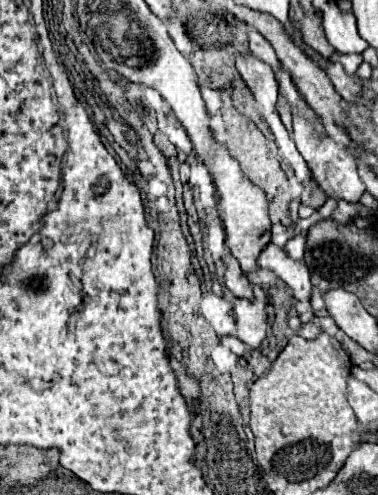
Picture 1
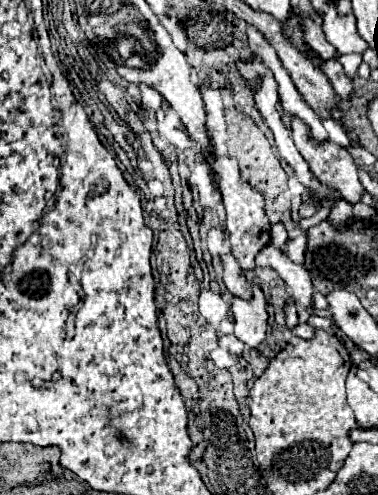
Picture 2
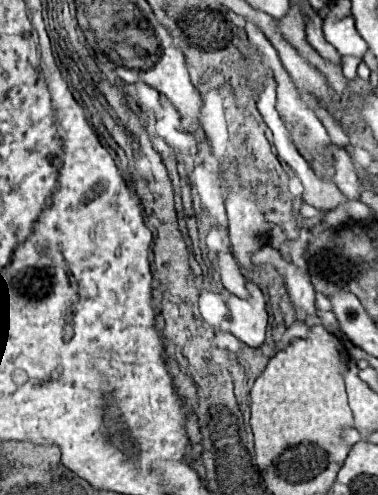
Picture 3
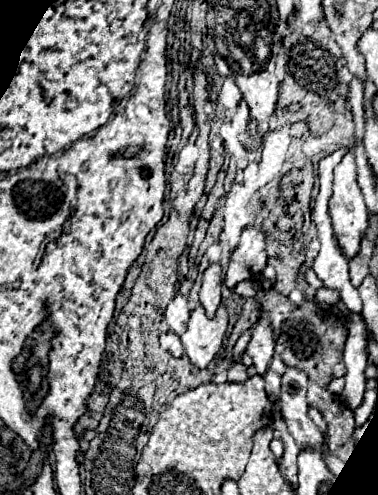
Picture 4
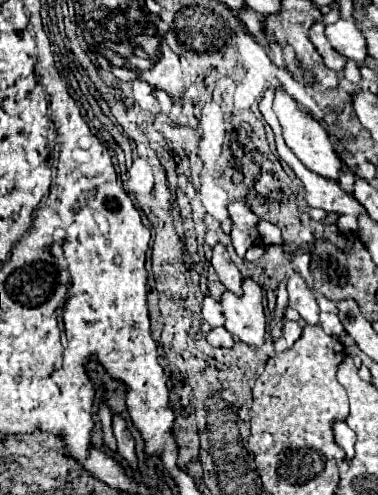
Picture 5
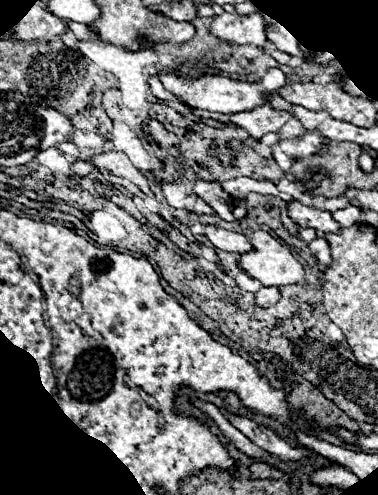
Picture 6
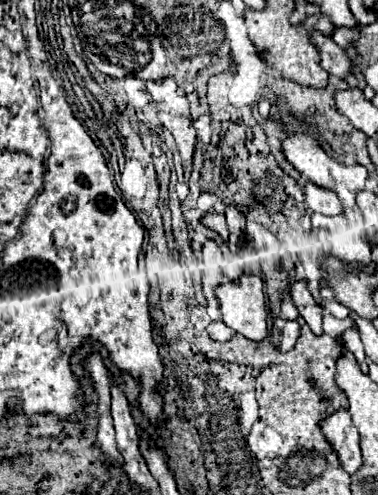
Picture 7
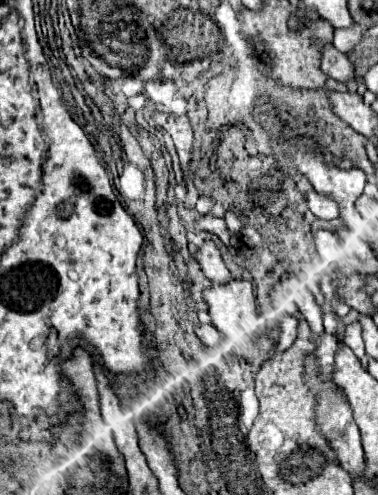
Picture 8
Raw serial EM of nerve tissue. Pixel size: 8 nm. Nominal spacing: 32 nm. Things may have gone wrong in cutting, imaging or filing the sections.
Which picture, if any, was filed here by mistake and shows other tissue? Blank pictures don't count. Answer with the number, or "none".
none

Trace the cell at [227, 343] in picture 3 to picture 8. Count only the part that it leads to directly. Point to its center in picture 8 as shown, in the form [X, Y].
[207, 333]

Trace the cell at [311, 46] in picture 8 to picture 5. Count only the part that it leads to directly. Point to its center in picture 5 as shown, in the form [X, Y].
[292, 27]

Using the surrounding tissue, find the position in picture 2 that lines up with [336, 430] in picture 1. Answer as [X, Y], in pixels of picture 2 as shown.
[336, 430]

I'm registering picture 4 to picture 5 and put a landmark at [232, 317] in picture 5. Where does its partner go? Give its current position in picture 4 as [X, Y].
[190, 329]

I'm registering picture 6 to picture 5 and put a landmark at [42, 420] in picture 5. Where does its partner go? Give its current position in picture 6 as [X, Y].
[187, 474]

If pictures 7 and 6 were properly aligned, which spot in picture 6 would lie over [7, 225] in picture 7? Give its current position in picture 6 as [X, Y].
[38, 344]

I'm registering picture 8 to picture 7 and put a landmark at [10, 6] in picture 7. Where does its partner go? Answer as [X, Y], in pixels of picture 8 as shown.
[9, 9]

